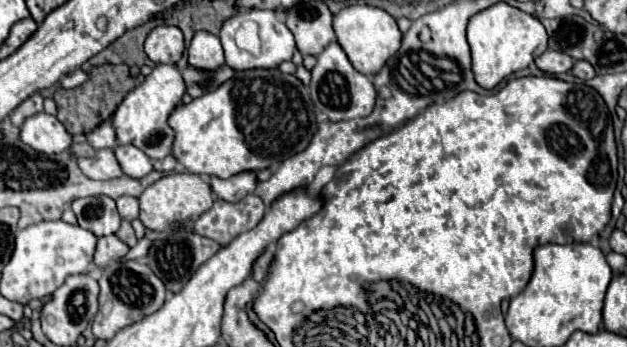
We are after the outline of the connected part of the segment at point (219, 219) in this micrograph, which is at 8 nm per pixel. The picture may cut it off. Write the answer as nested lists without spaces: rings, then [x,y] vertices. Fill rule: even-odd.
[[[248,195],[238,203],[218,199],[194,221],[194,231],[202,237],[214,239],[220,247],[226,247],[238,235],[254,229],[262,221],[264,213],[266,205],[258,195]]]

